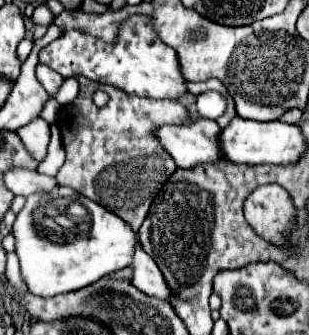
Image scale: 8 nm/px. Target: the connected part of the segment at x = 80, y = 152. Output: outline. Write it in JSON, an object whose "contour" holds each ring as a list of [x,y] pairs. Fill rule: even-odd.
{"contour":[[[74,75],[74,79],[80,83],[80,93],[72,103],[60,107],[58,111],[58,129],[66,151],[66,163],[58,171],[56,181],[100,203],[138,231],[148,215],[152,199],[162,189],[166,179],[178,169],[174,159],[164,151],[164,147],[160,147],[156,131],[162,125],[192,123],[192,119],[180,101],[128,95],[112,85],[80,79],[80,75]],[[96,89],[110,95],[108,105],[102,109],[92,101],[92,93]]]}

